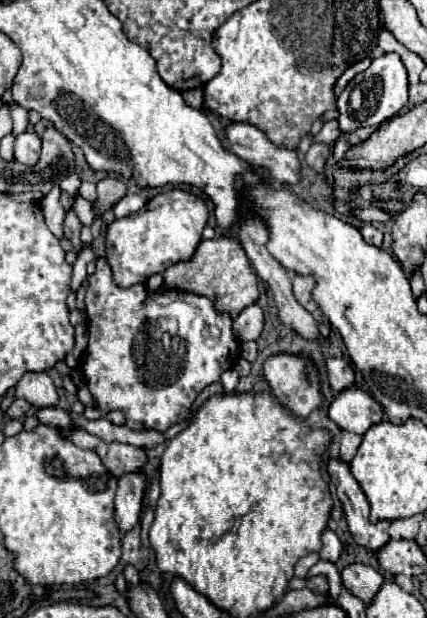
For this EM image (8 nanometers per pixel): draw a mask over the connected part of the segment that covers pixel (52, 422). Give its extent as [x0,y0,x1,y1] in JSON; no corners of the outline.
[35,408,73,428]

